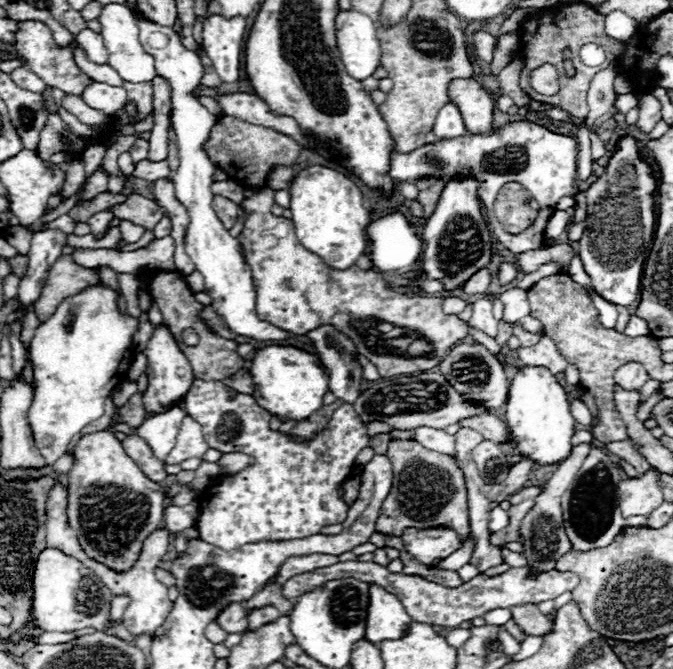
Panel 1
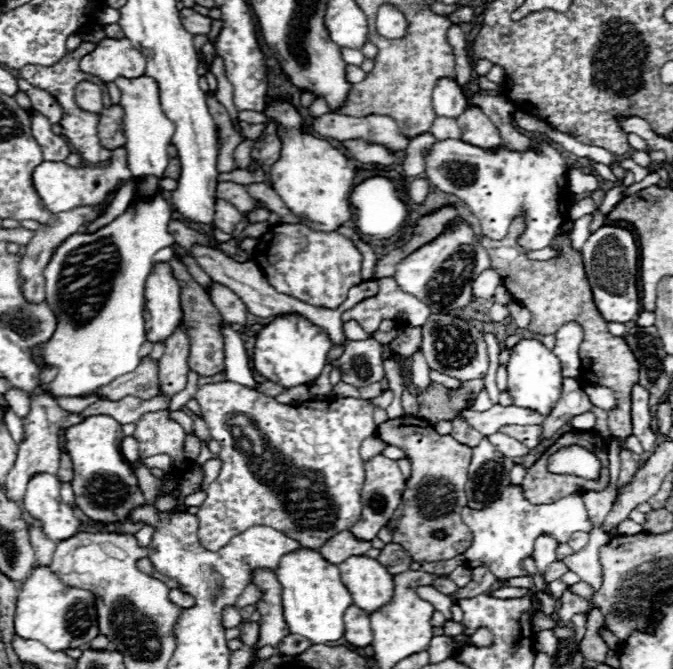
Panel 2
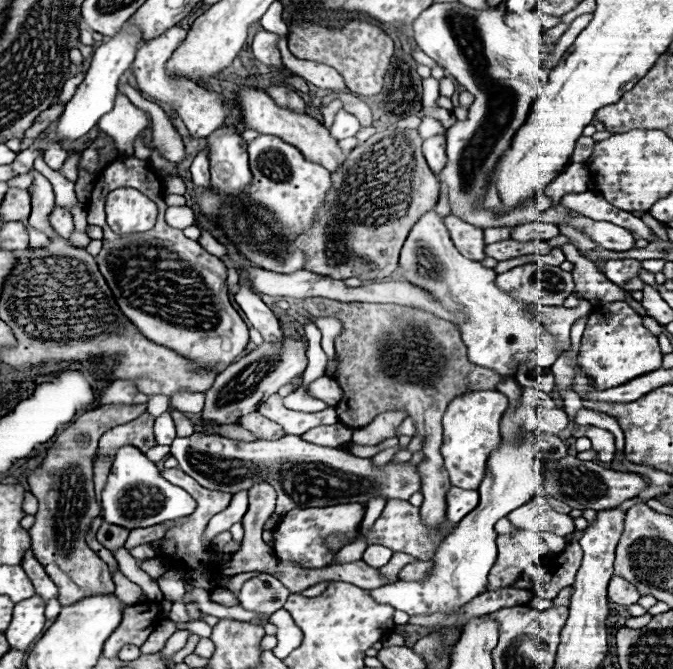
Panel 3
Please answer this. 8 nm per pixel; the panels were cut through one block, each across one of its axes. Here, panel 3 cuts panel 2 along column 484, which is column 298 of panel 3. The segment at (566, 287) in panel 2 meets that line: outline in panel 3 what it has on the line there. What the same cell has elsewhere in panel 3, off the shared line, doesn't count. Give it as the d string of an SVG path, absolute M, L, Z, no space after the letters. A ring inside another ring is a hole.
M388 128L376 132L348 154L340 170L332 174L332 194L328 194L328 200L322 204L316 224L308 230L308 234L294 240L294 246L306 256L306 270L334 280L360 278L366 282L382 280L398 268L398 254L412 224L416 224L426 208L436 206L440 194L440 182L436 174L430 172L422 156L422 142L424 138L416 130Z

